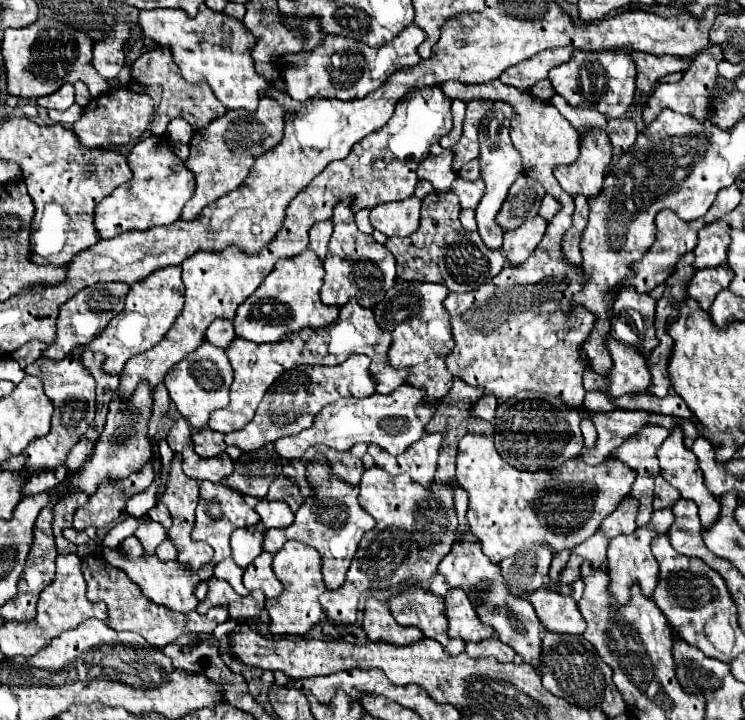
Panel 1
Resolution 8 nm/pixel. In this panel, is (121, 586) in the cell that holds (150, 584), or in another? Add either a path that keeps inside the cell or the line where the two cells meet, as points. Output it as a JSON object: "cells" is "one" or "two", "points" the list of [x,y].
{"cells":"two","points":[[118,567],[118,570],[123,570],[127,573],[128,578],[132,582],[139,585],[145,597],[158,603]]}

